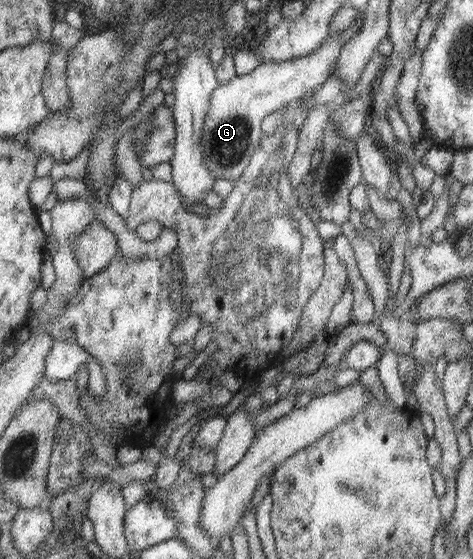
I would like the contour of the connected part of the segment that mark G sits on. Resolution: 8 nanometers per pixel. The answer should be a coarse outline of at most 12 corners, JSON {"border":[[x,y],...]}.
{"border":[[332,31],[312,54],[262,63],[211,100],[204,156],[236,182],[263,120],[320,90],[343,46]]}

